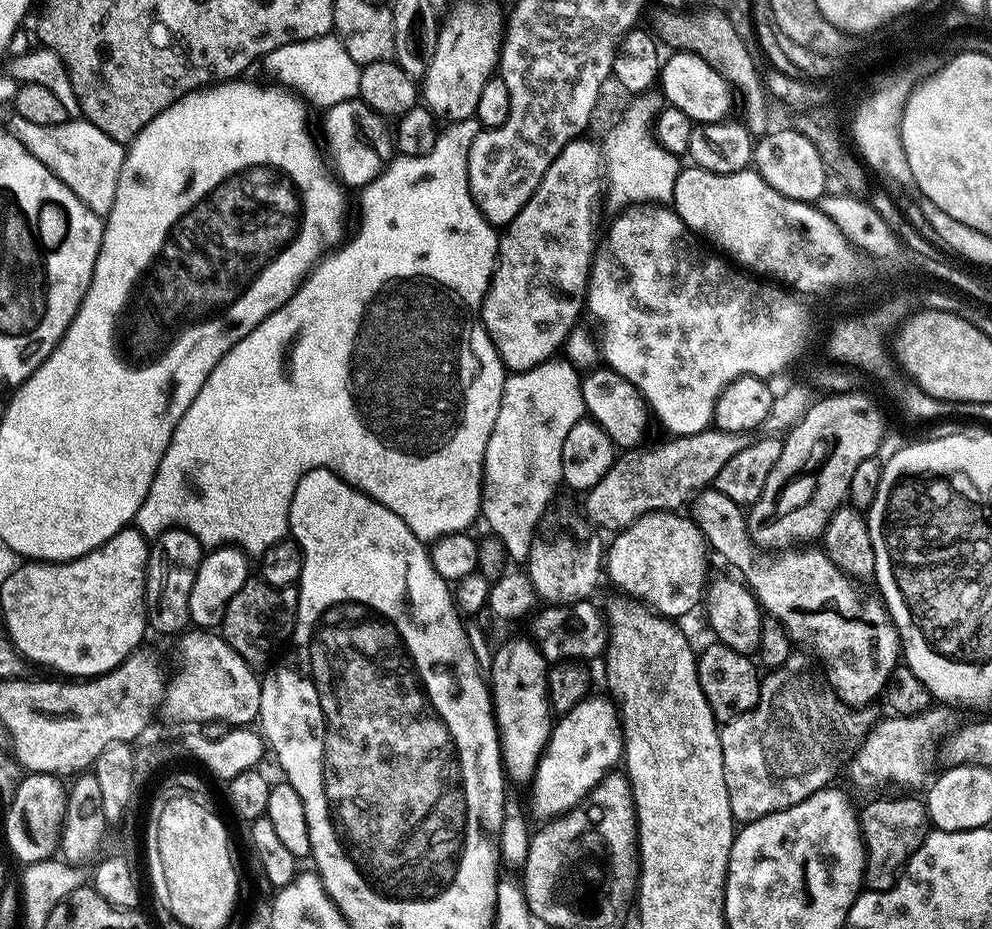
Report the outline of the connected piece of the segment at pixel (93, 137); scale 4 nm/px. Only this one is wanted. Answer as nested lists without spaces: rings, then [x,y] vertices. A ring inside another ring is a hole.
[[[69,118],[54,126],[38,126],[22,119],[17,119],[15,123],[16,137],[28,147],[34,158],[47,166],[67,188],[74,190],[74,194],[78,194],[78,198],[87,208],[94,210],[94,214],[107,218],[114,206],[114,194],[118,194],[118,174],[122,174],[125,145],[119,144],[117,140],[110,138],[110,134],[98,130],[98,126],[83,118]]]

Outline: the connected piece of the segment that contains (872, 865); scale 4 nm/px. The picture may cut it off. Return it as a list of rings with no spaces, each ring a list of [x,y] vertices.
[[[884,796],[881,800],[872,800],[865,808],[859,809],[860,833],[864,836],[864,882],[869,892],[885,892],[896,884],[896,878],[904,870],[904,865],[922,846],[928,837],[930,825],[928,810],[923,799],[915,800],[912,796]]]

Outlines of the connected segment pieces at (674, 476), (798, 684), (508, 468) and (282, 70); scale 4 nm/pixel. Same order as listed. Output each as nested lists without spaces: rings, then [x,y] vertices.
[[[709,426],[698,434],[672,436],[657,448],[641,446],[621,451],[610,470],[606,470],[604,477],[583,497],[583,515],[597,529],[619,530],[630,527],[635,520],[651,512],[683,509],[683,504],[685,507],[696,493],[715,485],[722,466],[726,466],[738,450],[750,446],[753,439],[752,432],[724,432]]]
[[[789,662],[781,667],[771,669],[761,679],[760,682],[760,697],[758,702],[750,712],[742,714],[738,718],[727,721],[720,728],[720,741],[722,742],[722,766],[726,774],[726,790],[730,794],[730,810],[732,811],[733,821],[739,822],[741,825],[750,823],[752,819],[757,820],[771,812],[778,810],[786,810],[790,806],[794,806],[798,802],[802,802],[806,798],[810,798],[810,794],[814,794],[818,790],[829,787],[833,783],[832,780],[844,767],[853,763],[856,752],[859,750],[861,744],[867,739],[869,732],[874,724],[877,723],[878,715],[872,706],[853,706],[839,696],[839,694],[832,688],[832,685],[825,682],[823,679],[816,680],[816,676],[808,668],[803,668],[797,662]]]
[[[553,358],[525,372],[513,372],[504,381],[498,418],[494,418],[494,430],[484,455],[480,510],[482,520],[488,523],[488,532],[500,540],[509,561],[527,561],[538,522],[557,495],[556,487],[561,487],[562,442],[566,442],[566,434],[586,416],[581,379],[581,373],[567,358]]]
[[[335,34],[310,38],[306,42],[290,42],[286,46],[278,46],[270,50],[262,58],[262,65],[273,76],[275,83],[301,94],[310,104],[317,104],[321,110],[330,109],[340,102],[354,99],[360,95],[360,69],[361,65],[346,54],[346,46],[340,41],[340,37]]]

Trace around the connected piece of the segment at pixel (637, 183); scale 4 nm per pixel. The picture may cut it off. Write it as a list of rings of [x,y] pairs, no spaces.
[[[649,90],[631,97],[628,109],[602,141],[602,172],[606,177],[606,196],[621,200],[624,206],[652,206],[672,199],[674,182],[682,164],[672,152],[667,152],[656,139],[654,125],[662,107],[659,91]]]

